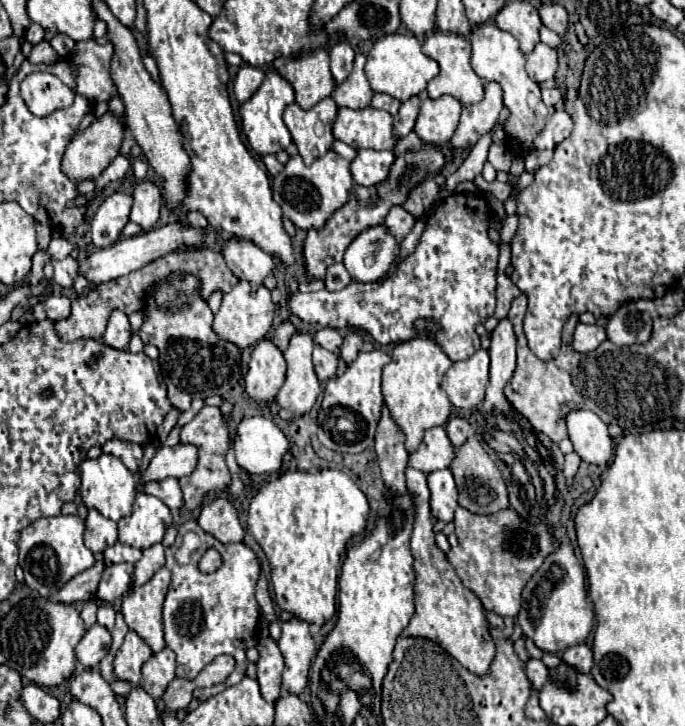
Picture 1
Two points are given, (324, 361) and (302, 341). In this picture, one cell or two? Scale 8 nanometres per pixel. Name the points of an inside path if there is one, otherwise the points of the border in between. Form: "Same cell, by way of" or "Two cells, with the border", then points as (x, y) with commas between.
Two cells, with the border (316, 345), (312, 353), (312, 359), (316, 375), (318, 376), (318, 379), (323, 383)

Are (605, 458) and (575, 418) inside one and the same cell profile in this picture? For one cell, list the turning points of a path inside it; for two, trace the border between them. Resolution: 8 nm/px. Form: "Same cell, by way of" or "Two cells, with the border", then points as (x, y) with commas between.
Same cell, by way of (590, 439)

